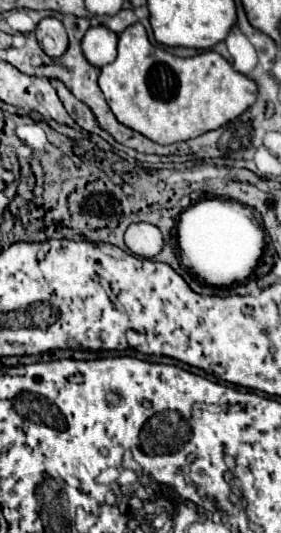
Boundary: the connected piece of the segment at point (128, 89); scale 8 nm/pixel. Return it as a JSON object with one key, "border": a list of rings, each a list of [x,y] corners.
{"border":[[[133,23],[119,35],[119,55],[113,63],[101,67],[99,87],[105,93],[107,105],[113,115],[125,127],[145,135],[147,139],[159,145],[171,145],[179,141],[189,141],[199,137],[211,129],[219,129],[227,121],[237,119],[247,107],[253,105],[257,97],[257,85],[247,75],[235,71],[219,53],[207,51],[189,59],[175,57],[155,45],[149,43],[145,27],[141,23]]]}

